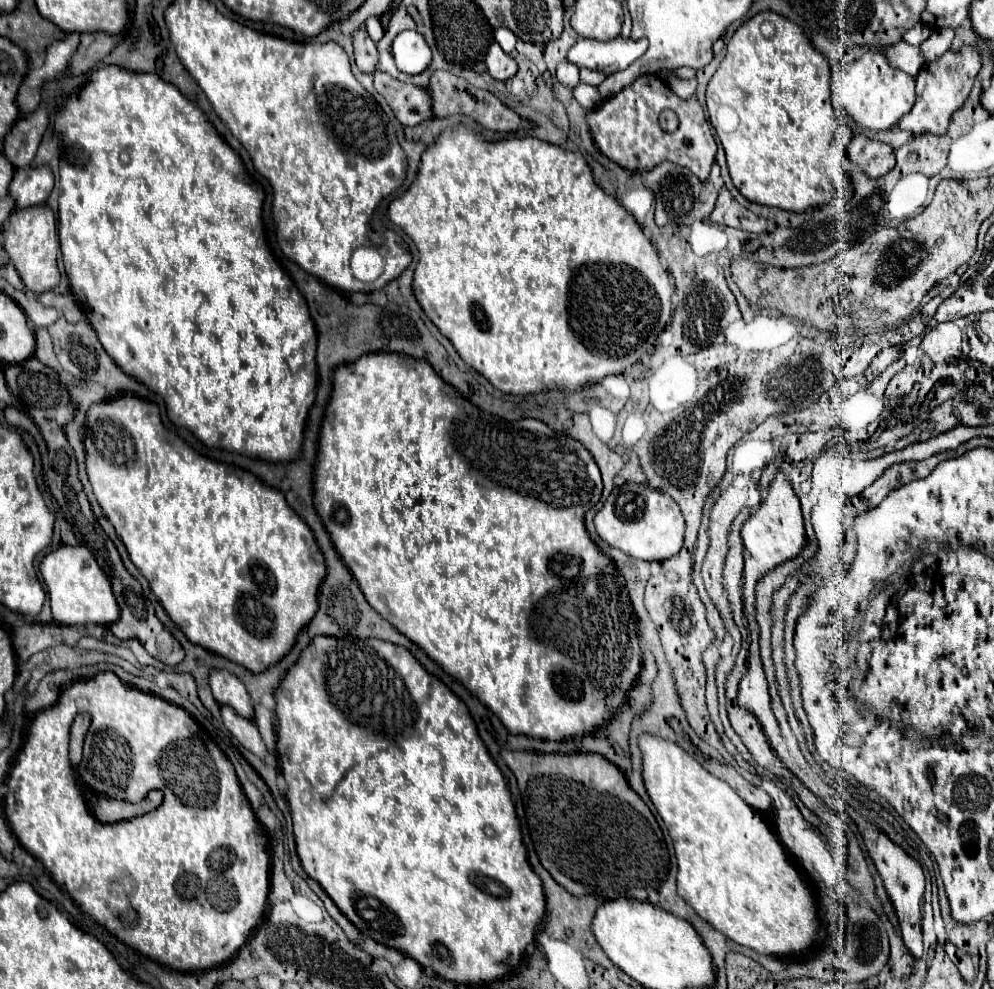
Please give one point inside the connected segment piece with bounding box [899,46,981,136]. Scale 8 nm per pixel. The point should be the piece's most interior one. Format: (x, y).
(943, 85)

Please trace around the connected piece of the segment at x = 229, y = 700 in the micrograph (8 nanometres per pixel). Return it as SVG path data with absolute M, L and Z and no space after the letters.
M213 668L213 672L209 672L209 686L219 704L229 704L231 708L235 708L237 714L253 718L253 706L249 694L237 676L229 674L227 670Z

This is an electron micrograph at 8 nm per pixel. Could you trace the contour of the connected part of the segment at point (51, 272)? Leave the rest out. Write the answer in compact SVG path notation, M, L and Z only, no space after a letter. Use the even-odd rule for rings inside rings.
M47 204L23 208L9 216L7 226L3 230L3 248L13 260L15 270L19 272L25 288L33 294L43 294L53 290L59 284L59 270L57 270L57 254L59 254L59 236L55 214Z

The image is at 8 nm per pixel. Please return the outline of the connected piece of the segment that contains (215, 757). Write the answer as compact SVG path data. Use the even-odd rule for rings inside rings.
M101 672L95 678L81 680L81 684L77 682L73 686L69 686L63 692L59 704L39 712L33 718L33 724L29 726L27 738L25 738L21 750L17 752L15 762L11 766L11 772L9 772L9 778L7 778L5 818L9 820L17 842L47 868L47 872L53 876L53 880L59 884L59 888L63 892L67 892L77 902L81 912L91 916L97 924L105 924L105 928L109 932L113 932L113 936L117 936L129 948L137 950L139 954L147 956L149 960L163 964L171 970L199 972L199 970L209 970L209 968L221 966L223 962L231 960L239 952L239 948L249 940L249 936L253 934L253 930L257 928L257 924L259 924L259 920L265 912L265 904L267 904L267 896L269 896L269 862L271 862L267 836L265 836L259 820L253 814L249 800L243 794L243 788L237 780L233 764L217 748L217 744L205 734L205 730L189 716L187 710L183 710L183 708L179 708L179 706L175 706L175 704L171 704L171 702L167 702L167 700L163 700L155 694L149 694L149 692L143 692L143 690L137 690L137 688L125 684L113 672ZM77 708L79 708L79 714L87 714L91 718L91 728L89 728L87 738L85 738L83 760L79 764L79 780L97 794L105 794L105 796L127 800L127 802L139 802L149 790L161 790L163 792L163 804L159 808L155 808L149 814L143 814L143 816L137 816L137 818L131 818L131 820L123 820L123 822L117 822L117 824L103 824L93 816L93 812L87 808L87 804L81 796L81 790L75 784L75 770L73 770L73 766L69 762L69 754L67 754L69 726L71 726L73 718L77 716Z

